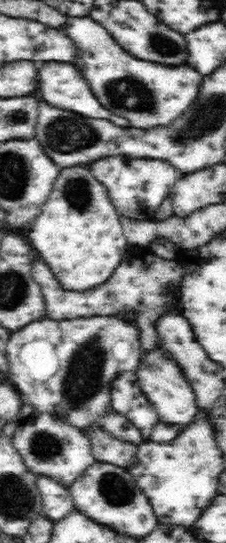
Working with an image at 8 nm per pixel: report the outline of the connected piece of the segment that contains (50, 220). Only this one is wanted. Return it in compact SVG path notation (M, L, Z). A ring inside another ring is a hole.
M87 166L64 167L41 211L28 238L64 289L83 291L106 282L130 246L109 188Z

